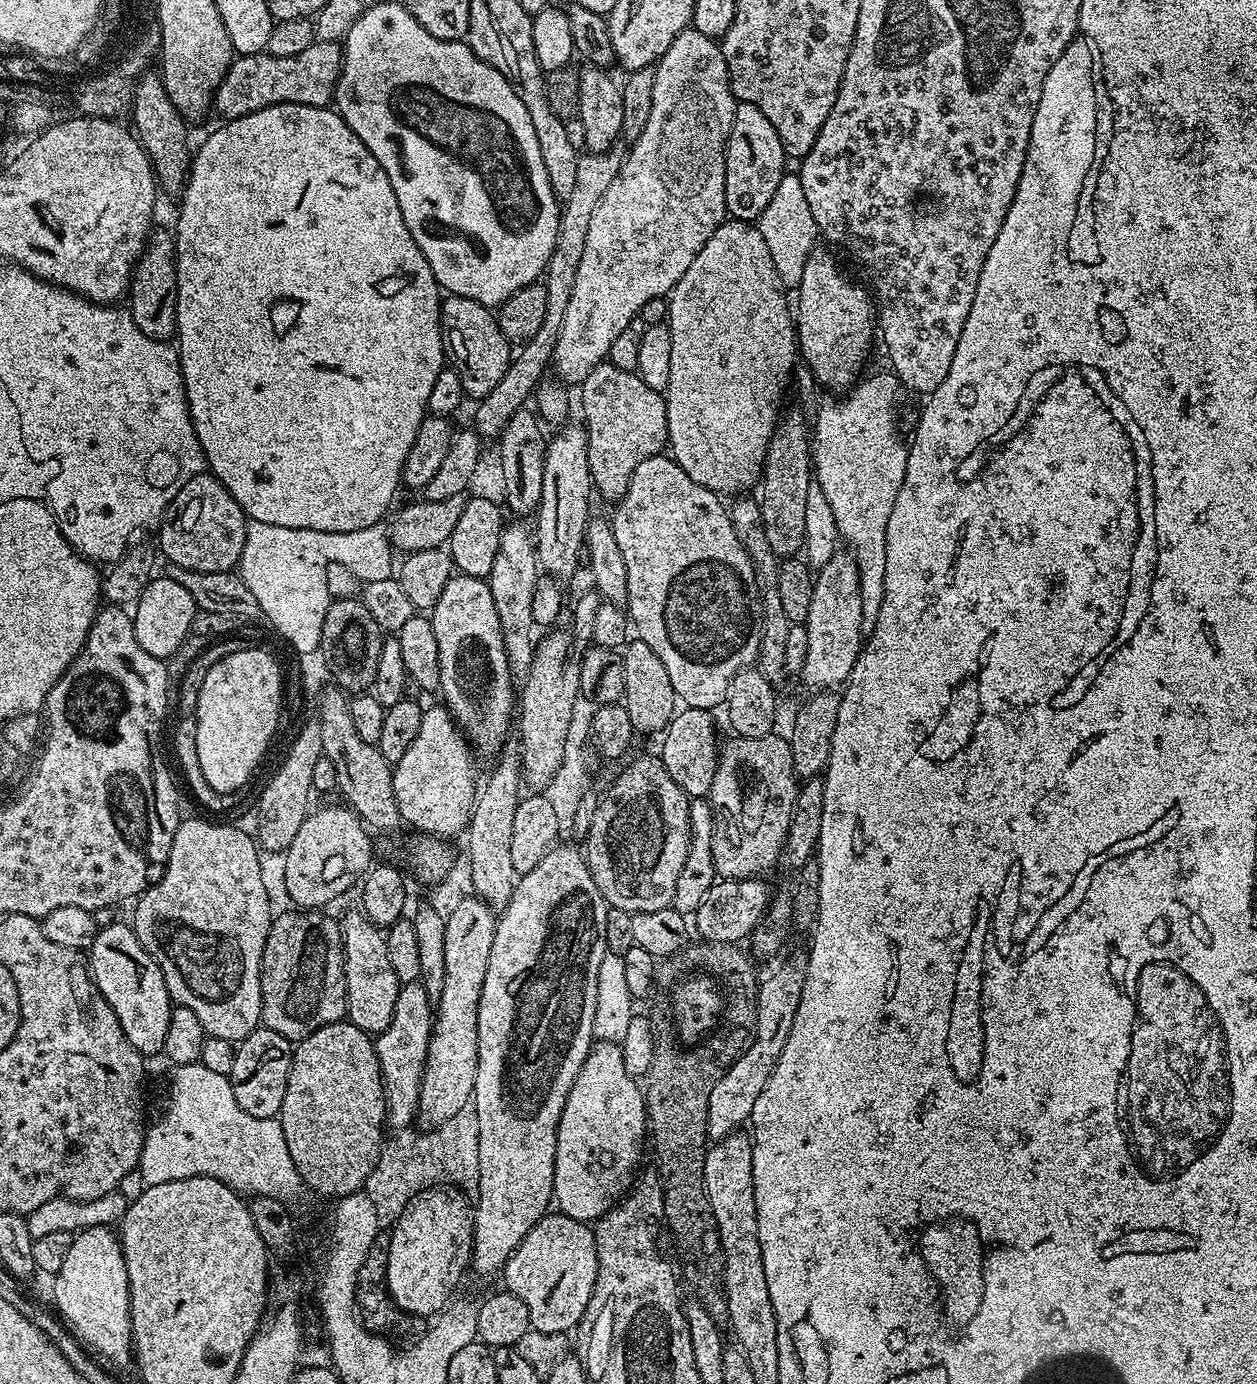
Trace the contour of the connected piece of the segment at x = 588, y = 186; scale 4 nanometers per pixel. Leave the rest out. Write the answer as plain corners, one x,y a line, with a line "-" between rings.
617,140
605,152
586,152
578,158
577,178
574,181
573,193
570,194
568,200
563,201
558,242
554,246
554,254
550,254
548,268
543,274
542,283
546,290
546,318
542,321
542,327
534,334
534,338
530,338
524,344
519,345
518,351
513,355
510,366
506,370
506,374
502,374
502,382
498,382
498,386
494,386
494,390
490,390
490,394
486,394
486,398
482,398
475,405
476,413
472,416
471,427
480,436
481,441
499,441
501,434
506,430
506,422
510,422
510,418
514,416
518,409
525,407
533,399
536,388
547,373
544,371
547,368
549,371
552,364
552,355
558,342
558,334
562,334
562,318
566,318
566,306
570,303
571,292
574,291
574,277
578,274
578,266
582,262
582,246
586,246
586,230
590,230
590,214
594,214
598,202
602,202
602,194
606,192
610,182
614,180
620,171
620,165
624,163
627,156
627,149
628,146
625,141

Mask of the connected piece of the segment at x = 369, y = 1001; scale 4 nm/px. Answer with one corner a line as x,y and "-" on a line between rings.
363,911
348,912
342,916
344,934
344,973
348,995
347,1019
369,1034
378,1034
390,1026
394,1018
394,1004
402,987
400,980
390,970
390,958
386,958
384,932
368,921

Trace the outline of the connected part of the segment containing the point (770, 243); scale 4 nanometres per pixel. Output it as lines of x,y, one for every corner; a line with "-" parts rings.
785,174
782,182
778,182
778,190
774,190
774,196
767,203
756,225
766,241
766,246
769,247
781,285
788,290
799,289
805,264
809,260
809,254
814,250
813,242
818,238
816,223
810,214
806,194
802,194
799,175

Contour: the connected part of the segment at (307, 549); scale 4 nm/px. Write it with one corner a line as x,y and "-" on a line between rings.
249,520
246,532
246,542
238,565
238,575
246,582
246,586
253,591
254,598
258,599
261,613
267,616
271,627
275,631
282,631
291,642
296,642
300,652
312,652
319,649
322,626
326,610
331,604
331,596
327,589
326,570
333,563
349,567
361,583
378,582
393,578
396,572
394,562
394,548
390,539
384,535
390,528
382,528
382,521
374,526
363,527
354,531
314,531
302,530
284,526
270,526
268,522

